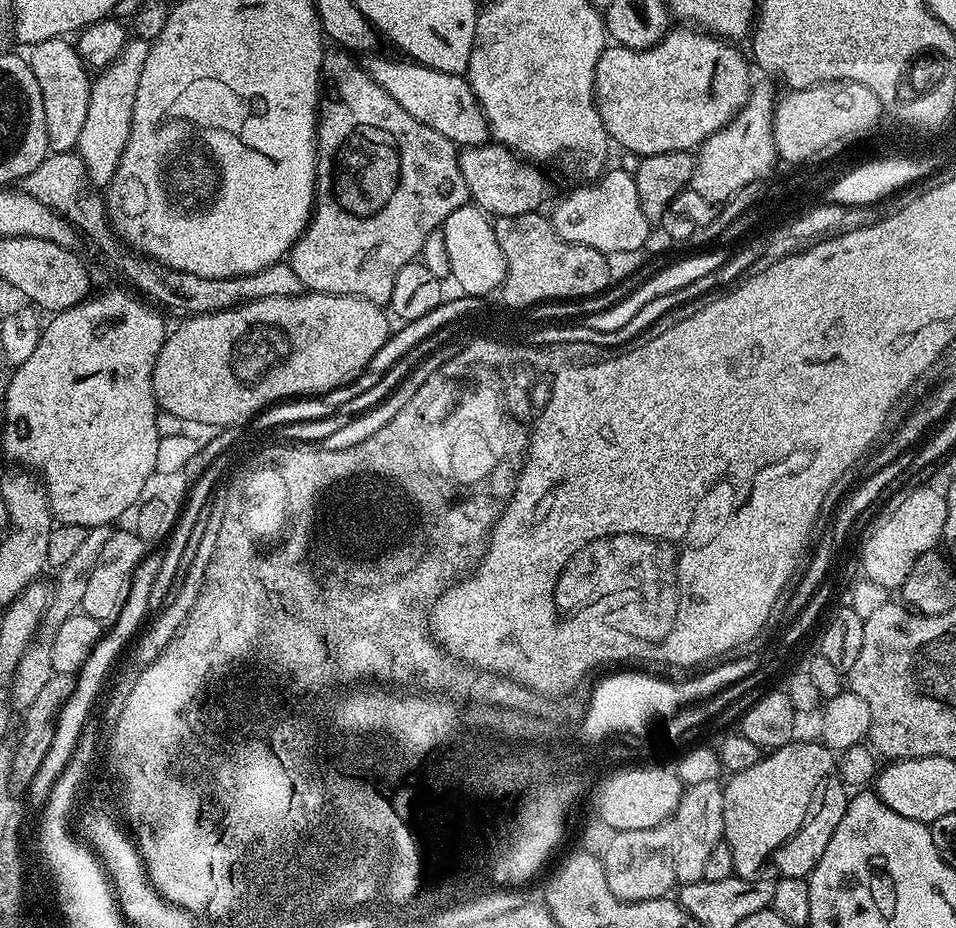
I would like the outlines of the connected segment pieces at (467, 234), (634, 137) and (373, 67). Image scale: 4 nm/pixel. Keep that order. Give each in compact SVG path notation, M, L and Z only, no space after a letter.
M472 202L463 204L458 210L454 210L454 214L450 214L450 218L446 218L446 222L442 225L446 238L446 250L449 251L451 279L456 280L457 286L461 288L459 291L465 296L484 298L488 296L487 292L495 293L504 283L506 262L502 254L502 246L498 246L498 238L494 234L492 226L493 221L490 219L489 213L485 212L483 208L477 208Z
M690 26L676 27L669 29L654 47L642 51L609 45L595 67L596 108L609 139L640 158L699 147L706 137L732 120L734 113L745 104L754 83L753 77L748 77L749 61L737 45Z
M371 56L367 57L367 59L369 58L368 61L366 59L363 61L364 71L370 74L370 78L378 86L382 86L382 90L386 90L386 94L390 94L390 98L394 98L394 102L398 102L398 106L402 106L402 110L406 110L406 114L410 114L410 118L418 118L418 122L438 130L438 134L450 138L453 144L457 146L469 148L470 146L489 143L490 133L484 112L481 110L480 103L476 101L476 95L473 94L471 86L468 85L468 81L463 75L455 76L454 74L439 72L407 58L391 60L388 56Z

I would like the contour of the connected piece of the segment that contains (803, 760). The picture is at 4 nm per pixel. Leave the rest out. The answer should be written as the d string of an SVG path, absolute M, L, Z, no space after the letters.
M793 739L791 744L771 749L761 755L750 770L733 772L727 777L724 789L724 838L734 858L734 873L747 880L761 875L764 863L773 859L775 852L790 839L802 820L812 809L812 793L816 780L834 763L832 749L812 740Z

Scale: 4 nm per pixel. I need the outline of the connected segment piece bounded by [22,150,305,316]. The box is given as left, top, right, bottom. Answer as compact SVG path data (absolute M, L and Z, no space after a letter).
M75 150L52 152L38 166L38 170L24 177L22 188L53 211L60 213L73 225L77 233L85 241L88 239L102 255L116 260L121 274L138 288L136 290L139 293L145 297L150 296L148 298L157 305L165 304L176 312L184 312L180 314L201 316L207 312L221 312L239 304L254 302L258 298L298 296L305 291L303 282L298 278L298 274L294 274L291 263L288 262L271 264L254 274L242 274L230 278L202 278L198 274L186 274L182 270L171 268L132 250L120 252L122 244L116 233L112 231L105 197L101 193L99 196L96 193L99 191L86 183L87 174L88 167L82 162L79 152Z

